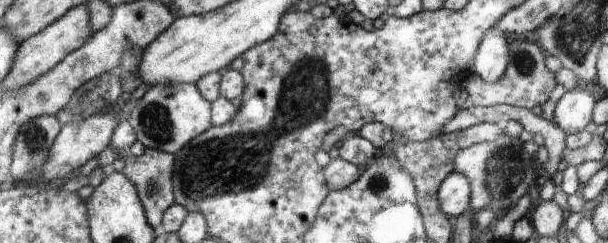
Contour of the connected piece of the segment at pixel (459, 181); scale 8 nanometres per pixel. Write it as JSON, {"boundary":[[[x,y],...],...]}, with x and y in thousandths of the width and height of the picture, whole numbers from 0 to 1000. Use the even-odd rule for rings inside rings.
{"boundary":[[[742,708],[722,761],[719,815],[725,864],[732,872],[735,893],[755,889],[758,872],[773,856],[775,774],[771,741],[755,708]]]}

